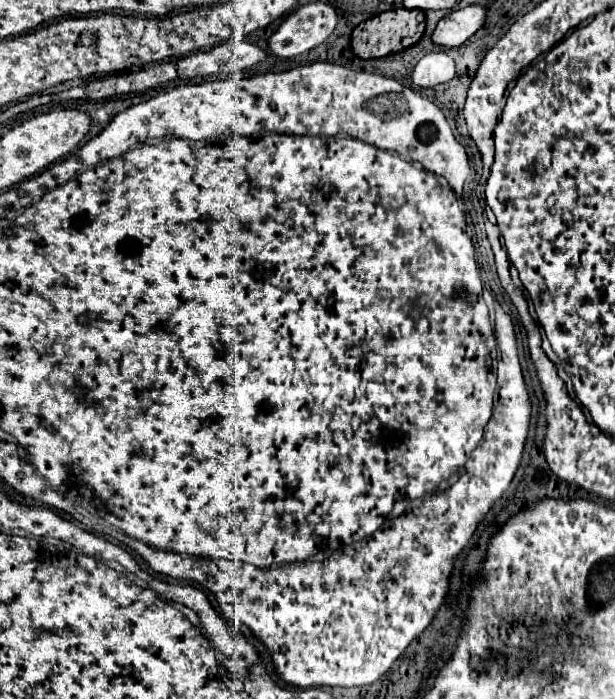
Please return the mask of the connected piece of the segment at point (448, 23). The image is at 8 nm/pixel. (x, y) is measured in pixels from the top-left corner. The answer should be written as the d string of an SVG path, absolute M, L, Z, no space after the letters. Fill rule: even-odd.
M471 4L455 12L449 12L445 18L439 20L433 32L433 42L447 48L461 46L485 24L485 14L485 8L479 4Z

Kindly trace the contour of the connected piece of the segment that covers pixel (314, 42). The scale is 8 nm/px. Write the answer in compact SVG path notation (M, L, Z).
M305 4L289 14L269 38L269 50L279 58L293 58L319 46L337 24L337 14L329 4Z

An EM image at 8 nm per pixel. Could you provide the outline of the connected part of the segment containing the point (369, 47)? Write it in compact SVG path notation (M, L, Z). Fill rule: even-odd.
M397 8L383 14L377 14L365 22L361 22L351 36L351 48L359 58L381 58L395 52L401 52L421 40L425 32L425 12L423 10L407 10Z

